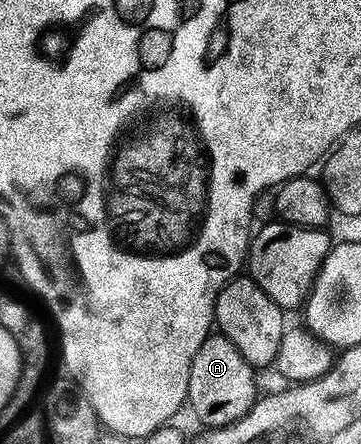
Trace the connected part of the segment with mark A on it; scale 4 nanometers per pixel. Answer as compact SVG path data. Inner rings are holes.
M209 334L208 339L202 341L198 353L194 353L194 361L190 365L187 406L192 406L197 421L204 423L200 425L205 428L230 425L244 416L256 403L256 375L254 368L225 335Z

